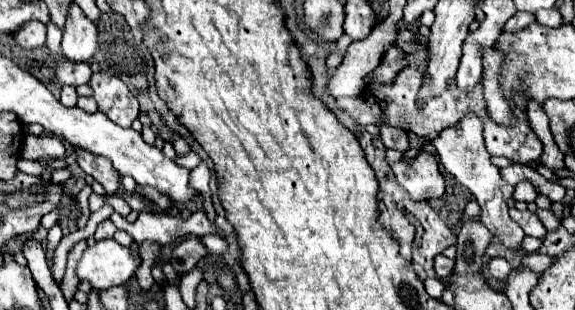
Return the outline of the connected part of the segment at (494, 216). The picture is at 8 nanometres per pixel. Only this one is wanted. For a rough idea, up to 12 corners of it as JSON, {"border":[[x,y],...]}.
{"border":[[475,116],[443,130],[439,162],[479,202],[481,222],[511,250],[525,238],[511,220],[513,186],[483,144]]}

